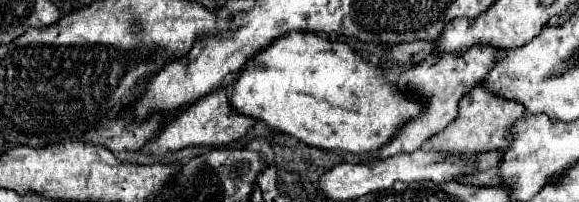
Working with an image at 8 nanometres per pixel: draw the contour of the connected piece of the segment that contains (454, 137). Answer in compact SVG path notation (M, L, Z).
M476 84L460 102L460 116L442 132L430 138L432 148L436 150L450 150L450 152L488 152L494 150L494 136L496 136L496 148L506 148L506 132L514 126L516 120L520 120L526 114L526 108L518 104L516 100L506 100L502 96L494 96L492 92L486 92L480 84Z

